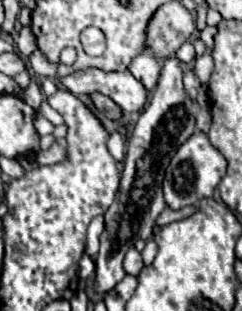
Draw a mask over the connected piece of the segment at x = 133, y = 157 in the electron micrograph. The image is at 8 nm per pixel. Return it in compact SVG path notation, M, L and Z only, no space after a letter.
M176 56L164 60L164 68L158 80L158 86L152 94L150 104L140 114L140 120L128 140L128 154L124 162L124 172L114 204L106 210L106 228L100 236L100 252L96 258L94 274L94 292L108 294L124 276L122 260L130 248L130 242L140 238L150 238L156 216L166 208L162 194L162 178L170 158L176 154L178 146L186 142L194 132L196 104L188 98L182 84L182 62Z

